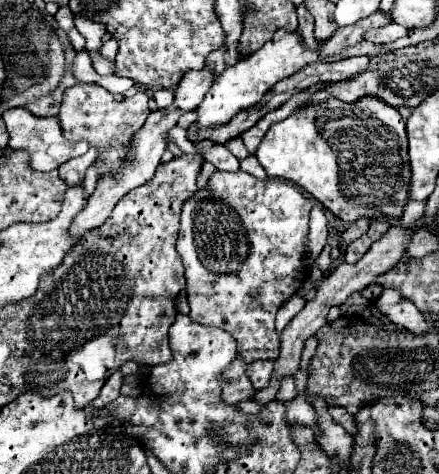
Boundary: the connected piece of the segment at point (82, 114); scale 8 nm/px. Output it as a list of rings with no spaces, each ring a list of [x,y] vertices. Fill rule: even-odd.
[[[76,84],[76,86],[66,88],[58,118],[60,118],[66,138],[70,138],[70,142],[88,140],[90,146],[96,146],[100,150],[98,158],[102,158],[102,152],[108,150],[104,156],[104,166],[100,168],[100,176],[104,176],[110,170],[116,170],[120,160],[126,158],[126,148],[128,148],[134,132],[148,118],[148,114],[150,114],[148,96],[144,91],[137,92],[134,99],[133,97],[125,98],[118,102],[114,98],[114,94],[108,92],[106,88],[102,88],[100,84]]]

